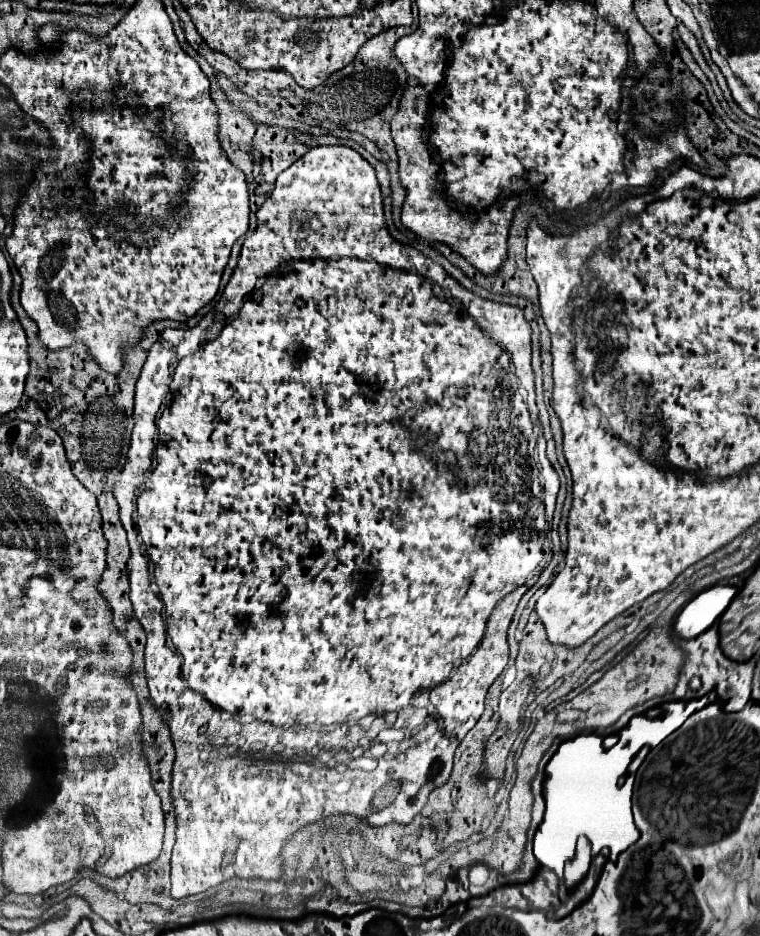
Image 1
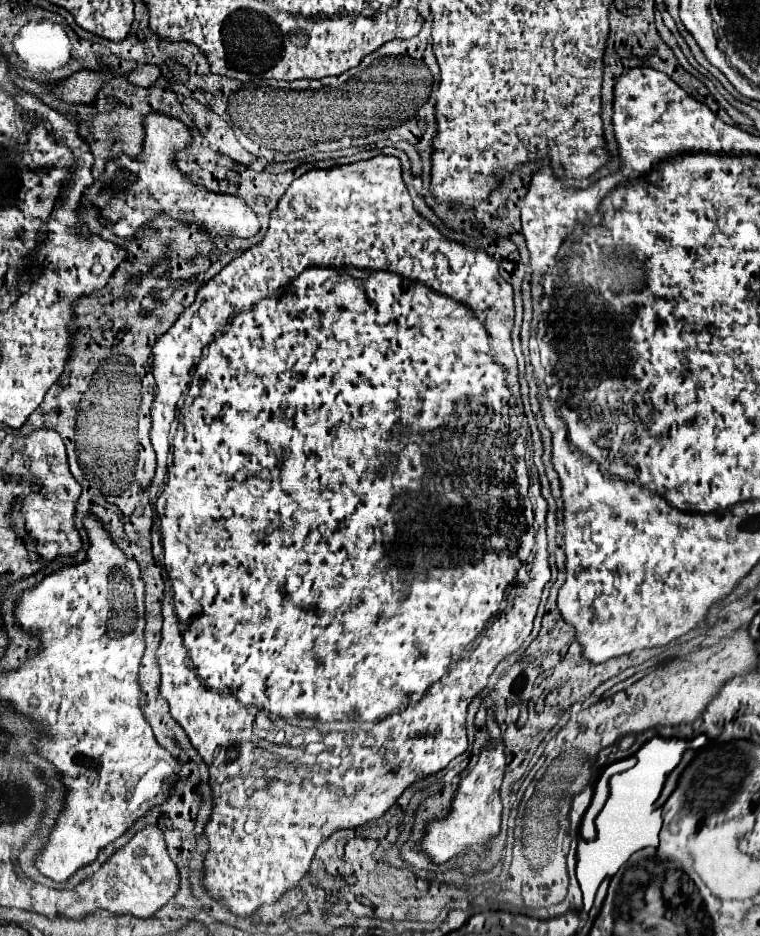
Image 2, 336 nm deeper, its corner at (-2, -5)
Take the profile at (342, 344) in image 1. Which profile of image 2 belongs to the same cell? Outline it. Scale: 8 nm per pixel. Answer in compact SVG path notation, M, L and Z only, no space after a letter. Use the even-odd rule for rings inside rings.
M377 155L377 157L373 157L373 159L367 159L367 161L359 161L359 163L349 163L349 165L337 165L337 167L331 167L331 169L311 169L311 171L307 171L307 173L305 173L305 175L301 175L301 177L299 177L299 179L295 179L295 181L293 181L293 183L291 183L291 185L289 185L289 189L287 189L287 191L285 191L285 195L283 195L283 197L281 197L281 201L279 201L279 205L277 205L277 209L275 209L275 211L273 211L273 213L271 213L271 221L269 221L269 229L267 229L267 233L265 233L265 237L263 237L263 241L261 241L261 243L259 243L259 245L255 245L255 247L251 247L251 249L247 249L247 251L245 251L245 253L243 253L243 255L241 255L241 257L237 257L237 259L233 259L233 261L231 261L231 263L229 263L229 265L227 265L227 267L223 267L223 269L221 269L221 271L219 271L219 273L217 273L217 275L215 275L215 277L213 277L213 279L209 279L209 281L207 281L207 283L205 283L205 285L203 285L203 287L201 287L201 289L199 289L199 291L197 291L197 297L195 297L195 301L193 301L193 305L191 305L191 307L187 307L187 309L185 309L185 311L183 311L183 313L181 313L181 315L179 315L179 319L177 319L177 321L175 321L175 323L173 323L173 327L171 327L171 329L169 329L169 331L167 331L167 333L165 333L165 335L161 335L161 337L159 337L159 339L157 339L157 343L155 343L155 345L153 345L153 355L155 355L155 365L153 365L153 375L155 375L155 381L157 381L157 397L155 397L155 403L153 403L153 409L151 409L151 419L153 419L153 427L151 427L151 443L153 443L153 449L155 449L155 453L157 453L157 473L155 473L155 479L153 479L153 485L151 485L151 493L153 493L153 497L155 497L155 495L157 495L157 493L159 493L159 491L161 491L161 487L163 487L163 483L165 483L165 475L167 475L167 455L169 455L169 439L167 439L167 435L169 435L169 429L171 429L171 423L173 423L173 419L175 419L175 409L177 409L177 403L179 403L179 399L181 399L181 395L183 395L183 391L185 391L185 389L187 389L187 387L189 387L189 391L187 391L187 397L185 397L185 403L183 403L183 407L181 407L181 411L179 411L179 429L177 429L177 435L175 435L175 441L173 441L173 445L175 445L175 449L173 449L173 467L169 467L169 481L167 481L167 485L165 485L165 491L163 491L163 493L161 493L161 495L159 495L159 499L157 499L157 513L159 513L159 517L161 517L161 529L163 529L163 535L161 535L161 537L163 537L163 549L165 549L165 569L167 569L167 573L169 573L169 577L171 577L171 581L173 581L173 591L174 591L174 598L165 598L165 600L164 600L164 601L163 601L163 603L162 603L162 610L161 610L161 612L162 612L162 616L163 616L163 641L161 641L161 647L159 647L159 651L157 651L157 655L159 655L159 667L161 667L161 695L163 695L163 697L165 697L165 699L167 699L167 701L169 701L169 707L171 707L171 717L173 717L173 719L175 719L175 721L177 721L177 723L179 723L179 725L181 725L181 727L183 727L183 729L185 729L185 731L187 731L187 735L189 735L189 739L191 739L191 745L193 745L193 747L195 747L195 749L197 749L197 751L199 751L199 755L201 755L201 757L203 757L203 761L205 761L205 763L207 763L207 767L209 767L209 775L211 775L211 779L209 779L209 781L211 781L211 787L213 787L213 795L215 795L215 809L213 809L213 815L211 815L211 821L209 821L209 823L207 823L207 827L205 827L205 835L207 835L207 837L209 837L209 841L211 841L211 849L209 849L209 853L207 853L207 857L205 857L205 877L203 877L203 885L205 885L205 887L207 887L207 893L209 893L209 897L211 897L211 899L215 899L215 901L223 901L223 903L225 903L225 905L227 905L227 907L231 907L231 911L233 911L233 913L235 913L235 915L251 915L251 913L255 913L255 911L257 911L257 907L261 907L261 905L265 905L265 903L275 903L275 901L279 901L279 899L281 899L281 897L283 897L283 895L285 895L285 891L287 891L287 889L289 889L289 887L295 887L295 885L297 885L297 883L299 883L299 879L301 879L301 877L303 877L303 875L305 875L305 873L307 873L307 869L309 869L309 863L311 863L311 859L313 859L313 855L315 855L315 849L317 849L317 847L319 847L319 843L321 843L321 841L325 841L325 839L327 839L327 837L329 837L329 835L331 835L331 833L335 833L335 831L339 831L339 829L353 829L353 827L359 827L359 825L365 825L365 823L369 823L369 821L373 821L373 819L377 819L377 817L381 817L381 815L383 815L383 813L385 813L385 811L387 811L387 809L391 809L391 807L393 807L393 805L395 805L395 801L397 801L397 797L399 797L399 795L401 795L401 793L403 793L403 791L405 791L405 789L407 789L407 787L409 787L409 785L411 785L411 783L415 783L415 781L421 781L421 779L425 779L425 777L429 777L429 775L431 775L431 773L437 773L437 771L439 771L439 769L443 769L443 767L447 767L447 765L449 765L449 761L451 761L451 759L455 759L455 757L457 757L457 755L461 755L461 753L463 753L463 751L465 751L465 749L467 749L467 733L465 733L465 715L467 715L467 707L469 707L469 703L471 703L471 699L473 699L473 697L475 697L475 695L477 695L477 693L479 693L479 691L481 691L481 689L483 689L483 687L485 687L485 685L487 685L487 679L489 679L489 675L491 675L491 673L493 673L493 669L495 669L495 667L497 667L497 663L501 663L501 661L503 661L503 659L505 659L505 657L507 657L507 655L509 655L509 653L513 653L513 651L515 651L515 649L519 649L519 647L521 647L521 643L523 643L523 641L525 641L525 637L527 637L527 635L529 635L529 633L531 633L531 629L533 629L533 619L535 619L535 613L537 613L537 607L539 607L539 599L541 599L541 591L543 591L543 587L545 587L545 583L547 583L547 581L549 581L549 577L551 577L551 571L549 571L549 563L548 563L548 556L549 556L549 553L548 553L548 550L547 550L547 535L546 535L546 522L545 522L545 518L546 518L546 515L545 515L545 513L544 513L544 514L537 514L537 515L539 515L539 517L537 517L537 533L536 533L536 536L535 536L535 517L533 517L533 503L531 503L531 497L529 497L529 467L521 467L521 463L525 463L525 457L523 457L523 455L525 455L525 445L523 445L523 439L521 439L521 433L519 433L519 429L521 429L521 425L523 425L523 421L525 421L525 413L523 413L523 401L521 401L521 393L520 393L520 384L519 384L519 374L518 374L518 368L517 368L517 358L516 358L516 355L515 355L515 353L514 353L514 351L513 351L513 349L511 349L511 329L513 329L513 315L515 315L515 311L513 311L513 287L511 287L511 285L509 285L509 283L507 283L507 281L505 281L505 279L503 279L503 277L501 277L501 275L499 275L499 265L497 265L497 263L495 263L495 259L493 259L493 257L491 257L491 255L487 255L487 251L485 251L485 249L471 249L471 247L465 247L465 245L461 245L461 243L455 243L455 241L449 241L449 239L447 239L447 237L443 237L443 235L441 235L441 231L439 231L439 229L437 229L437 227L435 227L435 225L433 225L433 223L429 223L429 221L427 221L427 219L425 219L425 217L423 217L423 215L419 215L419 213L417 213L417 211L415 211L415 207L413 207L413 201L411 201L411 195L409 195L409 191L407 191L407 187L405 187L405 183L403 183L403 177L401 177L401 161L399 161L399 159L397 159L397 157L391 157L391 155ZM239 259L241 259L241 261L239 261ZM235 265L237 265L237 267L235 267ZM239 265L245 265L245 267L239 267ZM305 267L309 267L309 269L305 269ZM319 267L329 267L329 268L332 268L332 267L337 267L337 269L319 269ZM345 267L361 267L361 269L379 269L379 271L361 271L361 269L342 269L342 268L345 268ZM303 269L305 269L305 271L303 271ZM301 271L303 271L303 273L301 273ZM387 271L391 271L391 273L387 273ZM299 273L301 273L301 275L299 275ZM395 273L397 273L397 275L395 275ZM297 275L299 275L299 277L297 277ZM405 278L407 278L407 279L405 279ZM293 279L295 279L295 281L293 281ZM409 279L415 279L415 281L409 281ZM291 281L293 281L293 283L291 283ZM417 281L421 281L421 283L417 283ZM289 283L291 283L291 285L289 285ZM423 283L425 283L425 285L427 285L427 287L425 287L425 285L423 285ZM287 285L289 285L289 287L287 287ZM286 287L287 287L287 291L285 291L285 293L281 293L281 295L276 295L276 294L278 294L278 293L279 293L279 292L280 292L280 290L282 290L282 288L286 288ZM429 287L433 287L433 289L429 289ZM435 291L437 291L437 293L435 293ZM439 293L443 293L443 295L439 295ZM269 295L273 295L273 297L269 297ZM445 295L447 295L447 297L445 297ZM265 297L269 297L269 299L265 299ZM449 297L453 297L453 299L449 299ZM261 299L263 299L263 301L261 301ZM455 299L457 299L457 301L459 301L459 303L457 303L457 301L455 301ZM257 301L259 301L259 303L257 303ZM253 303L257 303L257 305L253 305ZM461 303L463 303L463 305L461 305ZM251 305L253 305L253 307L251 307ZM465 305L467 305L467 307L465 307ZM249 307L251 307L251 309L249 309ZM245 309L249 309L249 311L245 311ZM241 311L243 311L243 313L241 313ZM474 311L475 311L475 312L474 312ZM237 313L239 313L239 315L237 315ZM476 313L477 313L477 314L476 314ZM233 315L237 315L237 317L233 317ZM477 315L481 315L481 317L485 317L485 320L484 320L484 321L483 321L483 320L481 320L481 318L480 318L480 317L478 317L478 316L477 316ZM231 317L233 317L233 321L231 321L231 323L229 323L229 319L231 319ZM225 325L227 325L227 327L225 327ZM223 327L225 327L225 329L223 329ZM485 329L487 329L487 331L489 331L489 335L487 335L487 331L485 331ZM221 331L223 331L223 333L221 333ZM219 333L221 333L221 337L217 337L217 335L219 335ZM215 337L217 337L217 339L215 339ZM489 337L491 337L491 343L489 343ZM213 339L215 339L215 341L213 341ZM211 341L213 341L213 343L211 343ZM209 343L211 343L211 345L209 345ZM207 345L209 345L209 355L207 355L207 357L205 357L205 359L203 359L203 361L201 361L201 363L199 363L199 359L201 359L201 353L203 353L203 349L205 349L205 347L207 347ZM491 347L493 347L493 351L491 351ZM197 363L199 363L199 367L197 367L197 373L195 373L195 377L193 377L193 381L191 381L191 369L193 369L193 367L195 367L195 365L197 365ZM508 372L510 372L510 375L509 375L509 376L510 376L510 379L508 379ZM189 381L191 381L191 385L189 385ZM513 437L515 437L515 439L513 439ZM395 455L397 455L397 461L395 461ZM509 459L517 459L517 463L509 463ZM521 475L525 475L525 483L521 483ZM477 527L479 527L479 533L477 533ZM477 535L479 535L479 539L477 539ZM535 538L536 538L536 543L535 543ZM533 547L535 547L535 551L533 551ZM531 553L533 553L533 561L531 561L531 563L529 563L529 583L527 583L527 585L525 585L525 587L523 587L523 591L521 591L521 595L519 595L519 597L515 597L515 601L513 601L513 605L511 605L511 607L507 607L507 609L505 609L505 611L503 611L503 603L505 603L505 601L507 601L507 589L509 589L509 587L511 587L511 585L515 585L515 581L517 581L517 575L521 575L521 569L523 569L523 563L525 563L525 559L529 559L529 557L531 557ZM395 575L397 575L397 577L395 577ZM168 599L169 599L169 600L168 600ZM501 611L503 611L503 613L501 613ZM499 613L501 613L501 615L499 615ZM497 615L499 615L499 617L497 617ZM177 619L178 619L178 621L177 621ZM489 623L491 623L491 625L489 625ZM487 625L489 625L489 627L487 627ZM485 627L487 627L487 629L485 629ZM179 629L180 629L180 631L179 631ZM483 629L485 629L485 631L483 631ZM481 631L483 631L483 632L482 632L482 633L481 633ZM181 633L182 633L182 637L181 637ZM479 633L481 633L481 635L480 635L480 636L479 636ZM477 637L478 637L478 638L477 638ZM183 641L185 641L185 647L183 647ZM185 648L186 648L186 649L185 649ZM187 651L188 651L188 656L187 656ZM193 670L195 670L195 671L193 671ZM195 672L196 672L196 673L195 673ZM197 675L199 675L199 677L201 677L201 679L197 679ZM435 681L437 681L437 683L435 683ZM202 682L203 682L203 683L204 683L204 685L203 685L203 683L202 683ZM433 683L435 683L435 685L433 685ZM205 685L207 685L207 687L205 687ZM431 685L433 685L433 687L431 687ZM209 687L211 687L211 689L209 689ZM213 689L217 689L217 691L231 691L231 693L233 693L233 695L235 695L235 697L237 697L237 699L239 699L239 701L241 701L241 703L243 703L243 705L241 705L241 703L237 703L237 699L233 699L233 697L221 697L221 695L219 695L219 693L217 693L217 691L213 691ZM427 689L429 689L429 691L427 691ZM425 691L427 691L427 695L425 695ZM423 695L425 695L425 697L423 697ZM421 697L423 697L423 699L421 699ZM419 699L421 699L421 701L419 701ZM415 701L419 701L419 703L415 703ZM245 705L255 705L255 707L245 707ZM261 709L265 709L265 711L261 711ZM403 709L405 709L405 711L403 711ZM266 711L268 711L268 712L269 712L269 715L267 715L267 713L266 713ZM386 718L388 718L388 719L387 719L387 721L391 721L391 725L388 725L388 729L389 729L389 730L390 730L390 731L389 731L389 733L385 733L385 729L383 729L383 731L381 731L381 729L379 729L379 731L377 731L377 729L375 729L375 731L373 731L373 727L374 727L374 726L375 726L375 725L376 725L376 724L378 724L378 723L380 723L380 722L381 722L381 721L382 721L382 720L383 720L383 727L385 727L385 720L386 720ZM319 730L320 730L320 731L319 731ZM333 730L337 730L337 731L333 731ZM328 732L329 732L329 733L328 733Z

